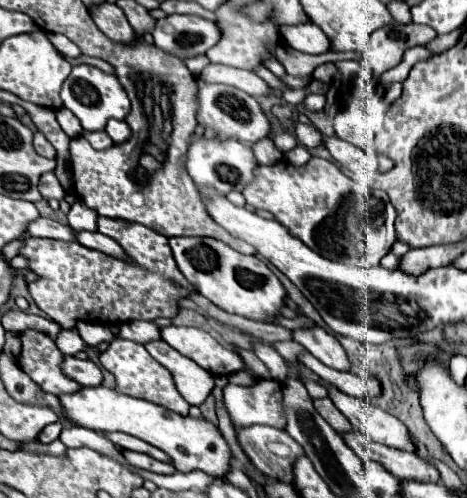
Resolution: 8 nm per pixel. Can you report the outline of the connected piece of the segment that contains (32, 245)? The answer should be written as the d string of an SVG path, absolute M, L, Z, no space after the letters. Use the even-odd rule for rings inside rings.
M99 216L99 232L117 240L123 250L133 256L135 264L109 258L95 250L83 248L79 242L63 242L51 238L27 238L21 254L29 258L29 268L39 274L37 282L29 284L29 292L35 304L63 328L73 328L77 320L89 322L129 322L129 320L153 320L159 316L173 318L177 314L177 300L187 296L191 284L183 280L171 248L165 236L159 232L127 222Z

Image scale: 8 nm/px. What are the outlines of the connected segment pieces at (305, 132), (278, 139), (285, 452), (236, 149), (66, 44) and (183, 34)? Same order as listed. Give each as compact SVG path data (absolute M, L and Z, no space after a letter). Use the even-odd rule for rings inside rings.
M297 124L295 132L297 132L297 138L301 140L301 144L305 148L319 146L319 142L321 142L321 132L315 124Z
M279 132L273 136L273 142L275 142L275 148L279 148L281 152L289 152L297 146L297 140L295 136L287 134L287 132Z
M249 426L237 430L239 444L251 462L267 476L281 482L295 482L295 460L303 456L303 448L285 432L271 426Z
M191 138L189 146L189 158L187 158L187 172L193 178L195 184L199 186L211 186L219 194L229 194L233 190L243 190L251 180L255 180L255 168L257 168L257 158L253 150L237 140L227 140L219 142L213 138Z
M47 34L47 38L51 40L51 44L53 44L63 56L67 56L67 58L79 58L79 56L81 56L79 48L77 48L67 36L63 36L63 34Z
M171 14L155 22L153 44L181 60L205 54L217 40L215 22L193 14Z

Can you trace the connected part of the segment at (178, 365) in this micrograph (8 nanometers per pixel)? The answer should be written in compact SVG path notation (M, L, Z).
M163 340L147 342L145 348L161 366L165 366L171 372L177 390L189 404L199 406L209 396L209 392L215 386L213 376L207 370L199 368L199 364L181 356L177 350L167 346Z

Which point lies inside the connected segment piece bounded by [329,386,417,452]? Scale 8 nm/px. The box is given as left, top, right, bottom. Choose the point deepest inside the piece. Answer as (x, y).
(381, 427)

